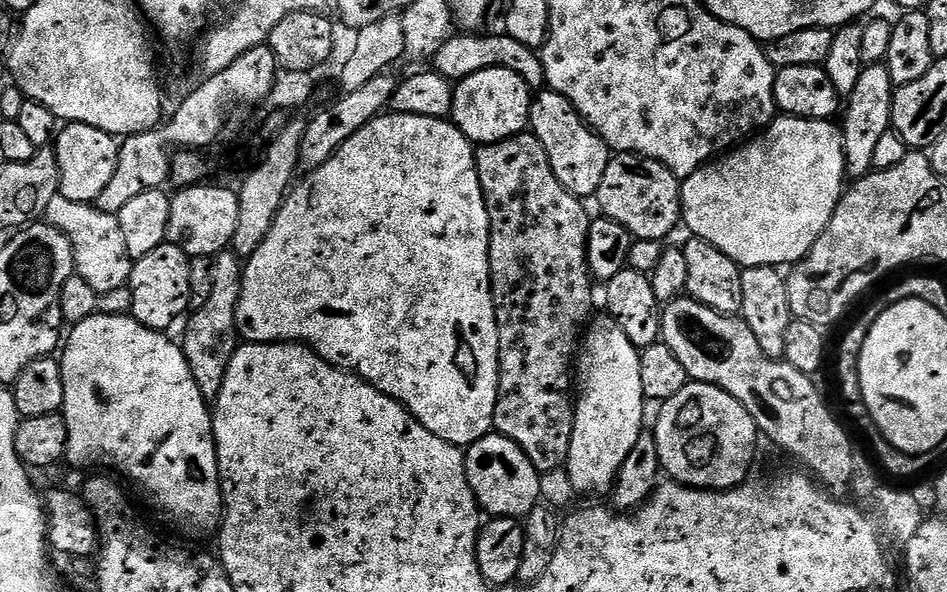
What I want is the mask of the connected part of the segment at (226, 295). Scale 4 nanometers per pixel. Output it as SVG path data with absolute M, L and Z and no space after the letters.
M225 250L217 254L212 260L210 298L206 298L206 306L202 306L202 310L187 317L188 329L182 339L184 357L190 366L190 374L194 374L194 382L198 382L198 390L202 390L205 398L215 398L218 394L230 366L230 358L238 347L236 307L240 297L241 271L242 260L235 252Z

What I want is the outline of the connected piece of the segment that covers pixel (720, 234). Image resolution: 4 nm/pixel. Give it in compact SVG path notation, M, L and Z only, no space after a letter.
M777 115L767 128L753 135L747 142L733 147L723 159L713 159L694 174L683 177L680 206L683 223L688 223L692 231L689 233L722 250L722 254L739 264L741 269L799 264L814 246L814 242L818 242L822 230L826 230L836 203L846 191L841 129L834 125L832 120L807 120L801 116Z

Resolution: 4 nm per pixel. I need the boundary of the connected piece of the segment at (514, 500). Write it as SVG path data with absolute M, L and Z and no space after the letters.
M489 434L469 444L464 452L464 473L477 504L489 517L527 517L541 499L541 472L526 458L524 451L505 436Z

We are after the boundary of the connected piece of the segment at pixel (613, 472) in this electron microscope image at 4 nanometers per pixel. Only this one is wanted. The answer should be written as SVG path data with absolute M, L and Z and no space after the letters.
M601 314L595 320L596 317L583 333L574 364L580 400L578 396L574 404L574 434L566 469L574 492L580 496L611 493L618 470L622 470L622 462L626 462L630 450L634 450L634 442L638 442L645 431L646 401L642 390L640 352L634 342L622 334L622 326L618 326L611 316Z

